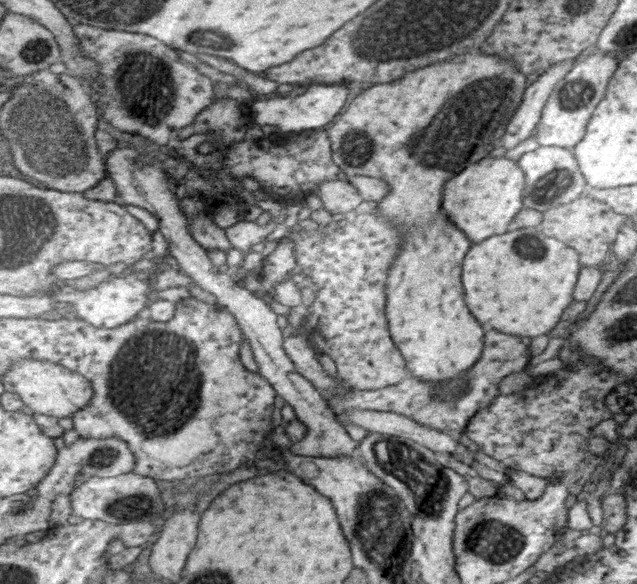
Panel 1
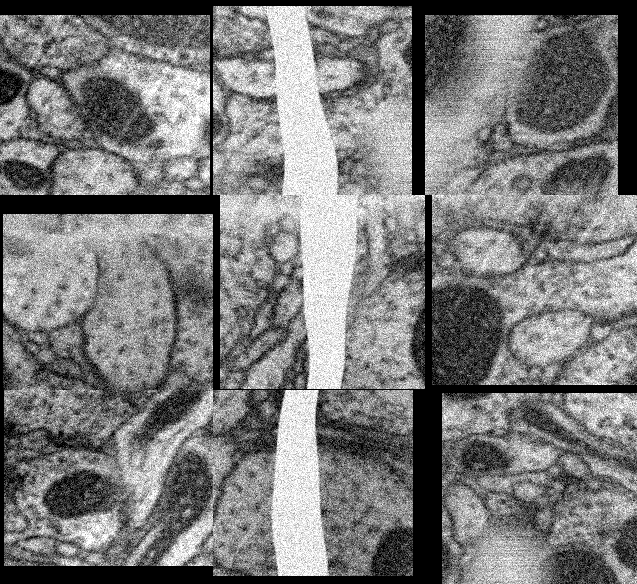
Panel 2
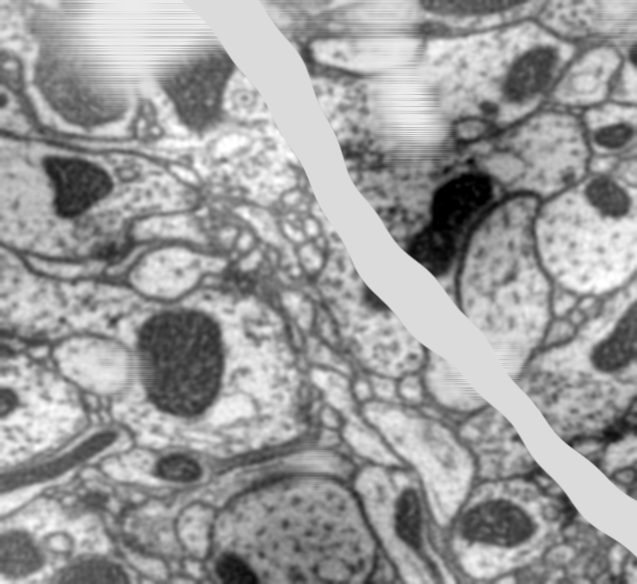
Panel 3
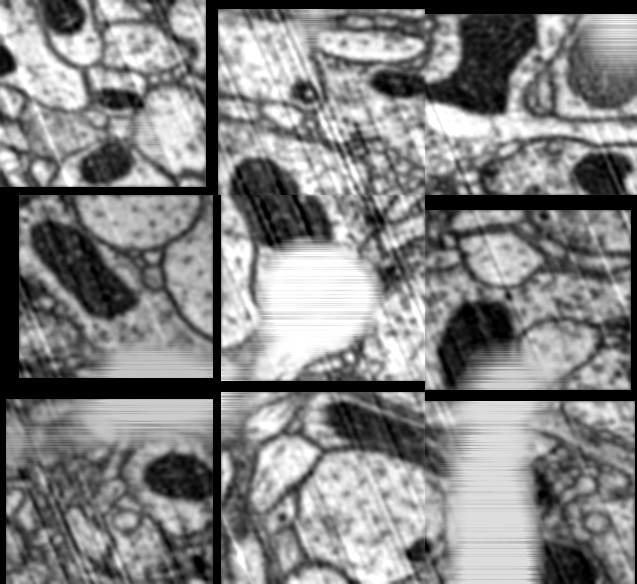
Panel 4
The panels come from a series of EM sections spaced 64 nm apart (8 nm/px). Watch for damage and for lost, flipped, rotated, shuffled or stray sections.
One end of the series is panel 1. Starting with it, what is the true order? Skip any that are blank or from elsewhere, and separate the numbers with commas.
1, 2, 3, 4

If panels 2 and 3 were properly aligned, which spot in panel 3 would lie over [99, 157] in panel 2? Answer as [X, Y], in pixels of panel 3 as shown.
[544, 119]

